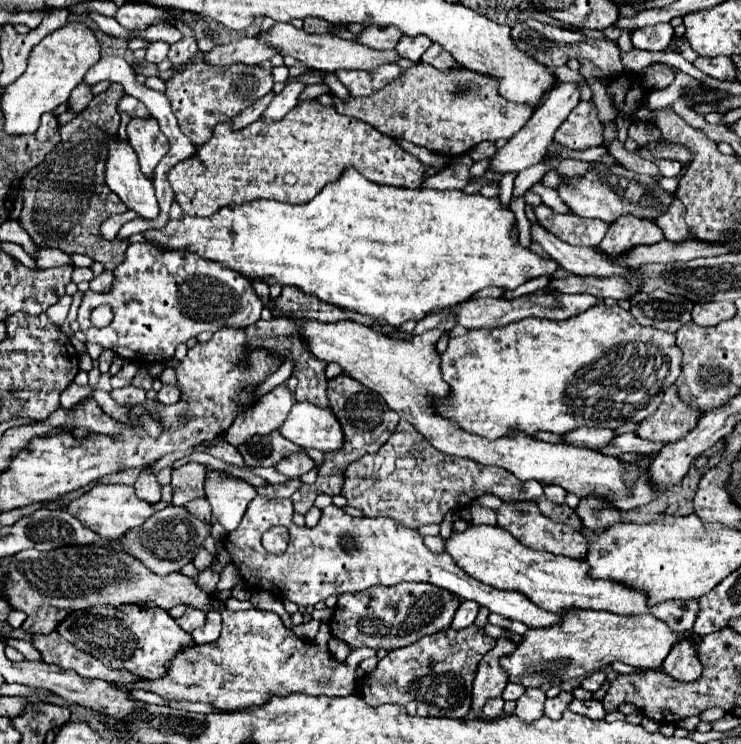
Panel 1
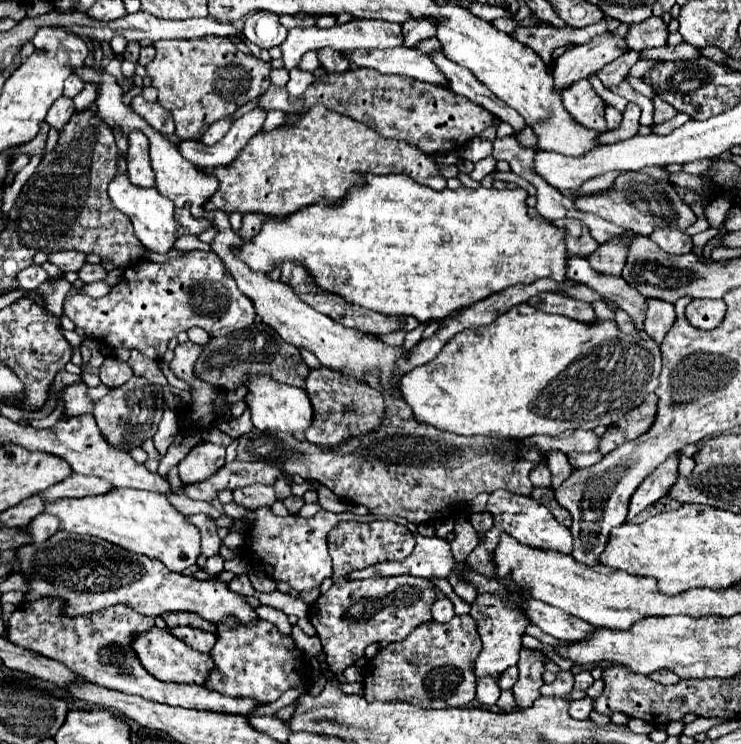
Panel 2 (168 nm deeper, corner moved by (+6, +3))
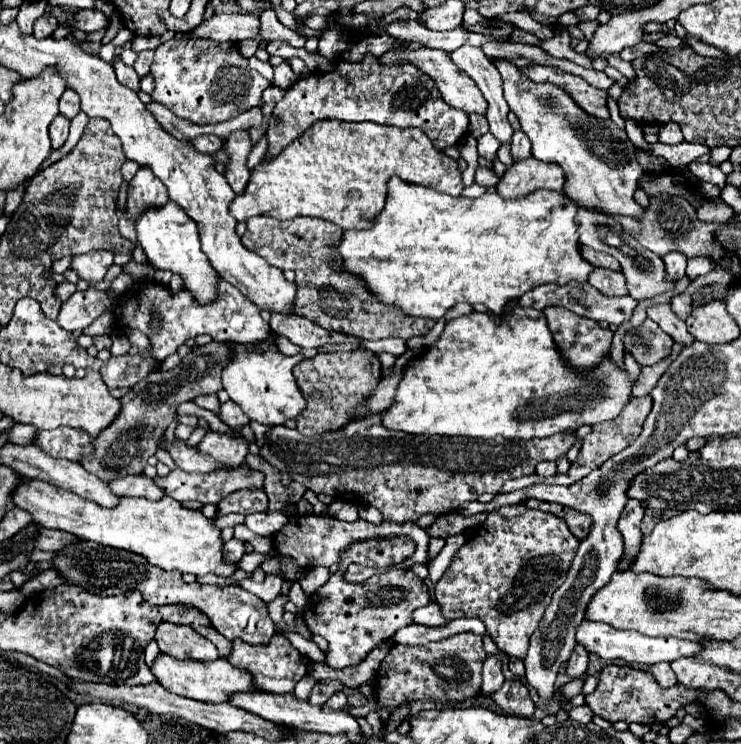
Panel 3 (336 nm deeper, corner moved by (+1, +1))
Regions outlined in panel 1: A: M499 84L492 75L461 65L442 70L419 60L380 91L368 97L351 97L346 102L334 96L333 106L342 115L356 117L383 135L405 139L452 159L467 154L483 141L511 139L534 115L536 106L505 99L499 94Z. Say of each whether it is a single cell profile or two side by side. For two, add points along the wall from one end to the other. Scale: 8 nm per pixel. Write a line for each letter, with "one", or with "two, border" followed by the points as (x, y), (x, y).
A: one

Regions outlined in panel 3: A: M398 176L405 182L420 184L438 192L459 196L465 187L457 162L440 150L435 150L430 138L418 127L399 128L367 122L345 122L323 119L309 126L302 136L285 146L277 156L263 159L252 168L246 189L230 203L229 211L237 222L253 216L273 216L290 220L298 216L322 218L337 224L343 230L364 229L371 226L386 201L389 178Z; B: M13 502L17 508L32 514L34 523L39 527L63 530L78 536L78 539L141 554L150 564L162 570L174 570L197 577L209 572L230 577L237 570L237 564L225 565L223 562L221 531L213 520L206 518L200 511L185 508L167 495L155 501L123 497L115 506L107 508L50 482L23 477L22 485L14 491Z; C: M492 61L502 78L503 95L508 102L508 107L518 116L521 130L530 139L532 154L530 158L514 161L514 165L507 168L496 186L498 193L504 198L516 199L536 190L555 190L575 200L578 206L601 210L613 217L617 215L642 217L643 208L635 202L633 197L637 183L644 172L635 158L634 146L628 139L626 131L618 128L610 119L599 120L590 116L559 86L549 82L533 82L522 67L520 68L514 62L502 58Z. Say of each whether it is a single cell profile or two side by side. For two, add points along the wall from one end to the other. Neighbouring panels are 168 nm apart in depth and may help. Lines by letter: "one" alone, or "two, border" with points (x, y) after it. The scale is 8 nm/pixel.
A: one
B: one
C: two, border (532, 156), (544, 161), (554, 161), (562, 168), (565, 175), (563, 191)

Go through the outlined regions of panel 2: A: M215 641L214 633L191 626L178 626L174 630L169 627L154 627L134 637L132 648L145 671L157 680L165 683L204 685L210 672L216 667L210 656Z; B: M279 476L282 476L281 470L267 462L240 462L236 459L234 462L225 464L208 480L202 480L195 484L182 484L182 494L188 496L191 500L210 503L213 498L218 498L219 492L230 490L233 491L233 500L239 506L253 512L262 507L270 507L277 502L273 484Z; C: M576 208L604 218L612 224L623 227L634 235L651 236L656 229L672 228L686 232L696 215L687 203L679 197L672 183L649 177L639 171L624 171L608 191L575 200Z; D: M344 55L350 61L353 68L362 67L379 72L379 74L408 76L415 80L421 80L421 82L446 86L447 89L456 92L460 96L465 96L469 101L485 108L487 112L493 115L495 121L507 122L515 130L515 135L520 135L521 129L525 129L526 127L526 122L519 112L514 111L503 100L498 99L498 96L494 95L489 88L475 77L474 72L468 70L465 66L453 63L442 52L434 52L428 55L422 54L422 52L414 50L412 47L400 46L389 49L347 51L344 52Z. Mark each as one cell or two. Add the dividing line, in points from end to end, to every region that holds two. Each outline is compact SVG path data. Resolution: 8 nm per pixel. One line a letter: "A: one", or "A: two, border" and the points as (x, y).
A: two, border (173, 630), (173, 634), (178, 639), (181, 639), (194, 649), (209, 653)
B: two, border (272, 485), (253, 483), (231, 490)
C: one
D: two, border (430, 55), (430, 59), (440, 69), (450, 88)

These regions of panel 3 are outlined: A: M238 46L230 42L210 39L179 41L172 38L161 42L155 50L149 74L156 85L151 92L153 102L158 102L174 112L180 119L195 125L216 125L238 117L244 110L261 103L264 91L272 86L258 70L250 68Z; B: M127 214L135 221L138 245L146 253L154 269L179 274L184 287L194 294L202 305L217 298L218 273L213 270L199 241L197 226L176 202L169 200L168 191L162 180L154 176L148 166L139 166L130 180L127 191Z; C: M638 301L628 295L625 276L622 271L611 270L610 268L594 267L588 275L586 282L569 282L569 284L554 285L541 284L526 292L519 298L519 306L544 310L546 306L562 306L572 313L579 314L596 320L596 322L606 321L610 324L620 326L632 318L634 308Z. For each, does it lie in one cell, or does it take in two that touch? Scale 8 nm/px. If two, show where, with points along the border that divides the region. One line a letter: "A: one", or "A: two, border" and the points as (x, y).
A: one
B: two, border (169, 201), (161, 205), (146, 206), (137, 215), (135, 220)
C: two, border (588, 281), (606, 295), (627, 295)

